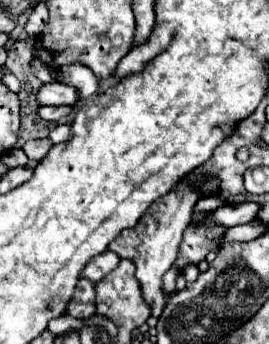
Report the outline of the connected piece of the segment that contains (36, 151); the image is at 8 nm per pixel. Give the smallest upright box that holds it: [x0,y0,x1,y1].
[23,138,53,162]

